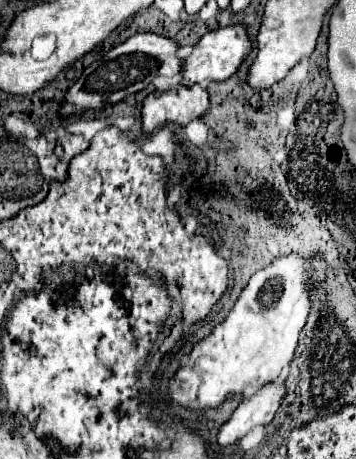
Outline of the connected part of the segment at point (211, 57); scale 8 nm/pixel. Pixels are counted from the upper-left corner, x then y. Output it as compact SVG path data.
M230 25L220 27L210 33L206 33L192 49L192 53L182 61L182 85L192 87L194 83L202 83L206 79L212 81L226 81L230 75L236 73L238 65L250 51L250 39L246 35L246 29L242 25Z

